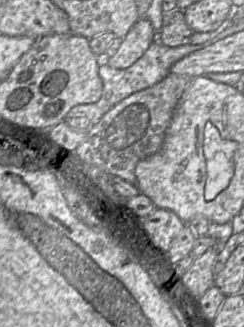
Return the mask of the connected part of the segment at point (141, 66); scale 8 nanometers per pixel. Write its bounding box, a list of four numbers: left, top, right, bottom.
[65,34,218,125]

